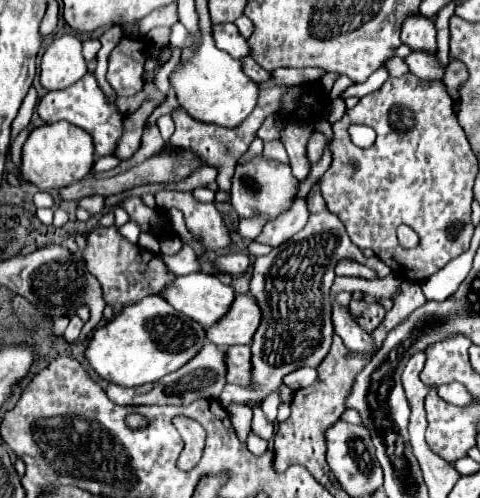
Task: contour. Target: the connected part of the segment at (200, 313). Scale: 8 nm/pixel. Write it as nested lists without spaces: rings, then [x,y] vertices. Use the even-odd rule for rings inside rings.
[[[193,272],[193,274],[185,274],[185,276],[177,276],[169,286],[165,286],[165,290],[159,294],[165,302],[169,302],[175,310],[183,312],[185,316],[189,316],[191,320],[199,322],[201,326],[211,326],[215,324],[221,316],[225,316],[225,312],[229,310],[229,304],[233,302],[235,294],[233,288],[223,284],[217,276],[213,274],[203,274],[203,272]]]

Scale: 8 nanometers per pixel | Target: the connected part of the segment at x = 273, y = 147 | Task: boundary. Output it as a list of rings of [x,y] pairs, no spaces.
[[[267,142],[265,144],[265,150],[263,150],[263,156],[267,158],[267,160],[275,160],[275,162],[279,162],[279,164],[289,164],[289,156],[287,156],[287,152],[285,152],[285,148],[283,148],[283,144],[281,142]]]

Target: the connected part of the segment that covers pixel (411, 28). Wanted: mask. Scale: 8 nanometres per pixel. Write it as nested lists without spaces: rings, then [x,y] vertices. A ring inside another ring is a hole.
[[[419,12],[413,16],[407,16],[401,26],[401,42],[407,44],[411,50],[427,50],[435,52],[435,24],[433,20],[421,16]]]

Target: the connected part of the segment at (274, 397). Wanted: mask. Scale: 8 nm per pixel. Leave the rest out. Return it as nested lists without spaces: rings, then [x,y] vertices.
[[[271,392],[271,394],[263,400],[263,404],[261,404],[263,412],[267,414],[267,418],[269,418],[271,422],[275,422],[275,416],[277,416],[277,408],[279,408],[279,404],[281,404],[281,394],[279,394],[279,392]]]

